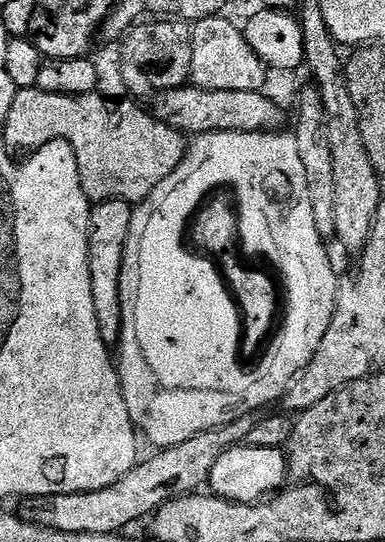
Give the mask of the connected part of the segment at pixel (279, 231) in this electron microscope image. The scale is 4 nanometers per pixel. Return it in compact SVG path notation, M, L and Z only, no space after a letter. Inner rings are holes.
M289 131L277 132L209 132L203 136L195 136L189 141L186 156L148 194L148 198L135 207L132 214L132 230L128 230L128 242L124 246L125 266L120 270L120 306L122 307L122 338L116 345L116 367L122 383L124 402L128 406L128 414L132 418L135 429L143 437L146 436L155 445L155 449L171 448L180 442L188 442L196 434L204 430L212 430L224 426L241 416L257 413L257 408L266 408L269 404L277 405L282 395L290 388L290 383L300 375L312 362L316 350L320 350L320 342L324 342L324 334L328 334L328 326L332 322L332 314L338 297L340 276L334 273L334 264L326 253L327 241L316 226L316 218L312 215L312 198L308 198L308 181L304 175L304 165L300 163L300 153L296 146L296 138ZM181 232L208 232L208 248L181 247ZM242 244L250 252L263 256L276 271L282 275L282 284L286 287L286 321L277 329L260 366L256 366L252 374L241 373L235 364L234 352L238 352L238 344L242 344L242 336L238 336L238 312L266 312L266 316L276 316L274 305L274 284L262 272L253 272L246 268L242 261Z

